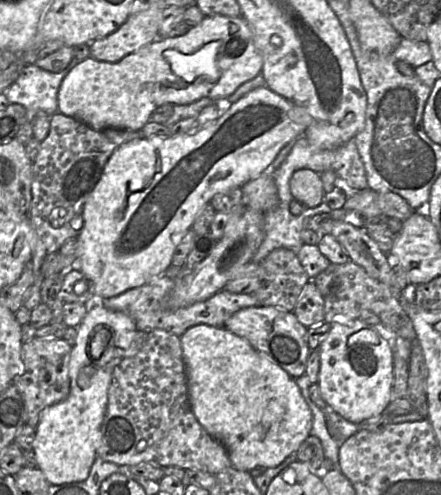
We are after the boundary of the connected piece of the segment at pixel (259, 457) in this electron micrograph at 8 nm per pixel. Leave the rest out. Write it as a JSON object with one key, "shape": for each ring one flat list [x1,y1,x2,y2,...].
{"shape":[[198,324,187,329,181,339,181,348,183,352,183,360,185,364,185,374,187,379,187,393,190,408,205,431,220,442,227,450,232,467,240,471,250,472,257,467,271,468,282,463,292,453,296,453,302,442,311,435,313,423,312,412,304,400,299,386,280,366,272,362,272,360,264,353,258,351,250,343,242,337,232,333,224,326,210,326,207,324]]}

